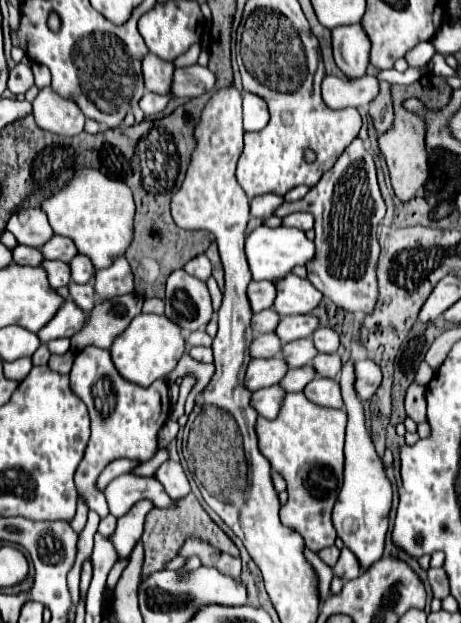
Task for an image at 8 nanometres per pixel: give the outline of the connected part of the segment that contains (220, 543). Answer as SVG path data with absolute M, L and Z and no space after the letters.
M189 494L187 498L183 498L183 502L177 502L177 508L175 510L159 510L159 508L155 508L155 510L151 510L147 514L145 532L143 532L141 537L144 548L141 579L146 578L155 571L165 570L167 562L179 556L181 546L189 538L199 538L199 540L211 544L213 548L239 558L239 550L231 542L231 538L209 518L209 514L203 510L203 506L199 504L199 500L195 498L195 494Z

